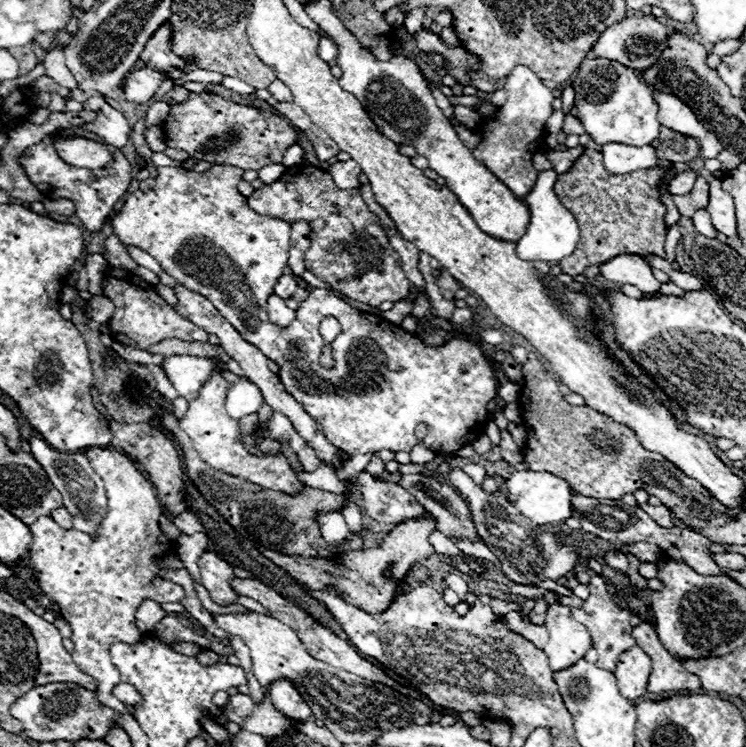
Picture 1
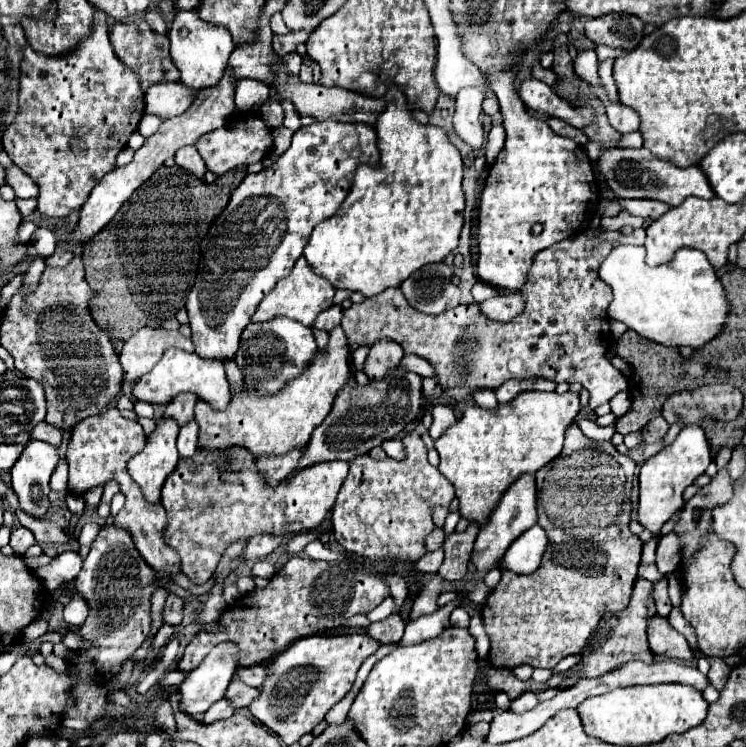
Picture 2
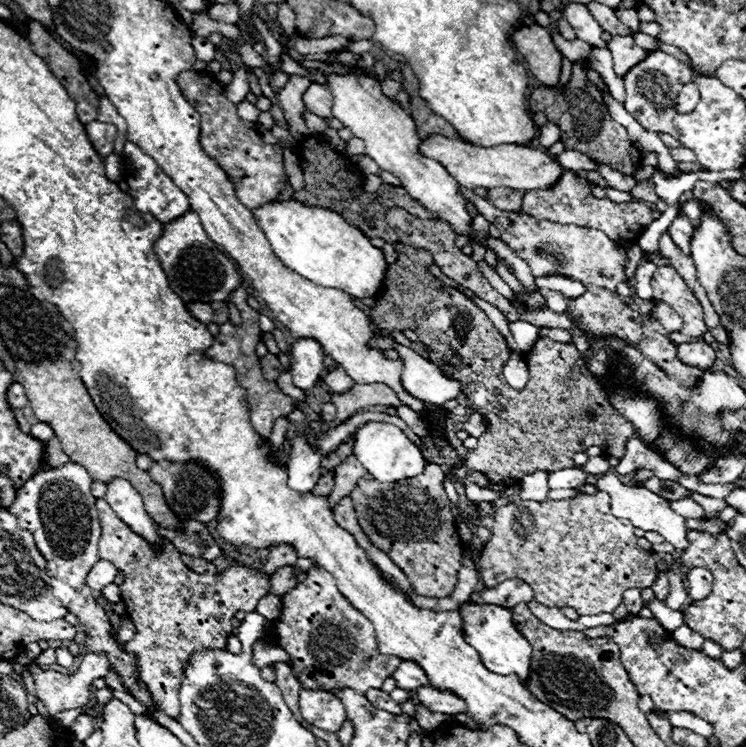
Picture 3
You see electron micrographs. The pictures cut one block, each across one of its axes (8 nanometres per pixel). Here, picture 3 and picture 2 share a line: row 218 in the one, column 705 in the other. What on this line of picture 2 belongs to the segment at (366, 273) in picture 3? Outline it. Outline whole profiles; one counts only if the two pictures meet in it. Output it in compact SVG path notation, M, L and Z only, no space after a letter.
M616 246L602 262L600 278L614 292L608 316L662 346L690 346L692 350L698 350L716 338L724 330L730 304L706 254L694 248L682 248L672 262L656 268L646 266L645 255L642 246Z

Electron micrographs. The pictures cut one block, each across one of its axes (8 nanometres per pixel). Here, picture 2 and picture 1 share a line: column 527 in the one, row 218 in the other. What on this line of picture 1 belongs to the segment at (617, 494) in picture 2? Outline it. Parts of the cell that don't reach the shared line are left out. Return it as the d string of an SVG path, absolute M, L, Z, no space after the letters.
M584 150L584 154L570 166L568 172L560 174L556 180L556 196L560 198L564 208L570 208L574 218L578 220L582 240L578 248L574 250L574 256L566 256L566 260L560 260L560 268L564 274L582 274L584 268L592 264L604 264L614 256L620 254L656 254L664 258L664 238L666 238L666 206L660 200L660 182L666 180L666 184L674 178L668 174L670 168L652 168L650 172L632 172L624 176L612 176L606 172L602 154L598 150Z

